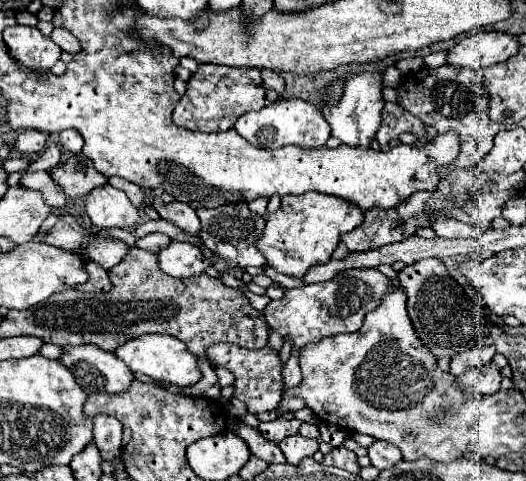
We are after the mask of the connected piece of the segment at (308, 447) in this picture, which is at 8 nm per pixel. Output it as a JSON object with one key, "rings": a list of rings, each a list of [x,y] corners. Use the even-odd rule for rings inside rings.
{"rings":[[[290,435],[284,441],[280,441],[278,447],[282,449],[288,463],[298,465],[304,457],[312,457],[318,451],[318,441],[316,439],[306,439],[302,435]]]}

